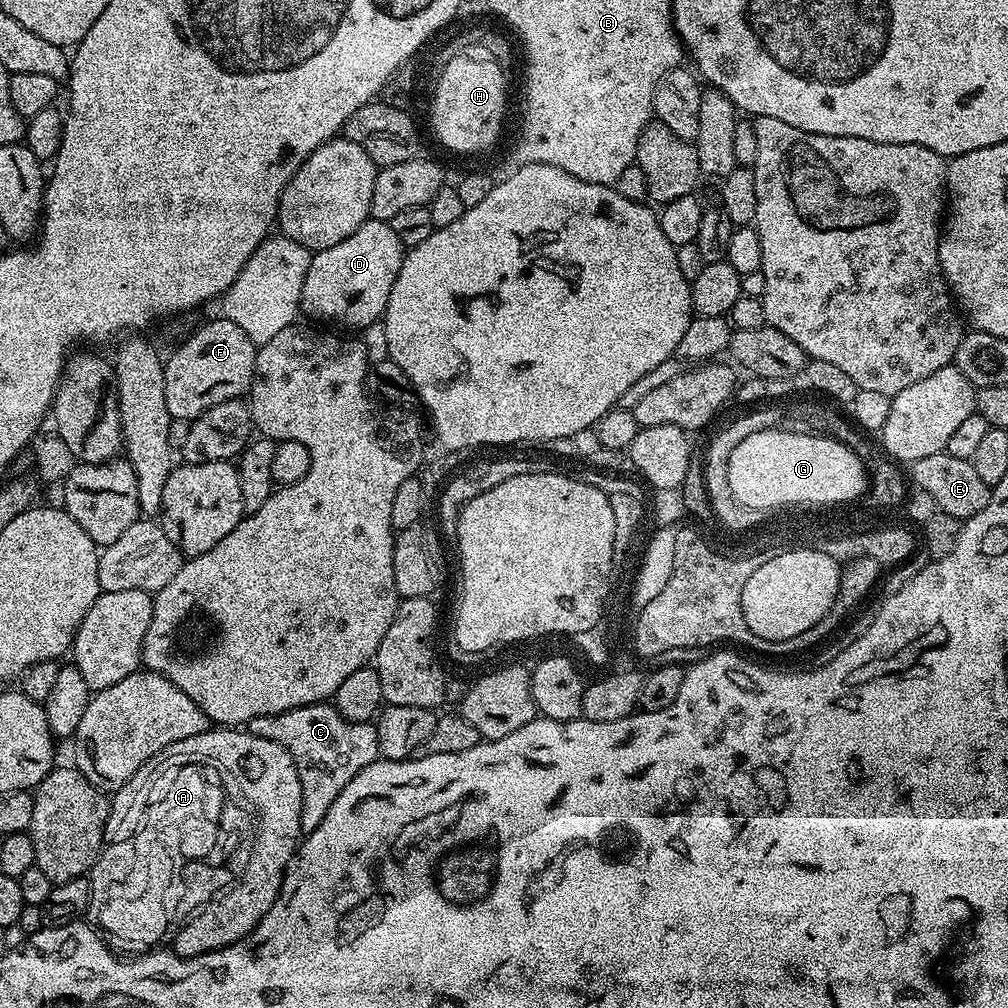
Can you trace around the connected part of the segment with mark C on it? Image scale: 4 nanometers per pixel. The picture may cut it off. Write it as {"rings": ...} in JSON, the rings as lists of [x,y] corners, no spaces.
{"rings":[[[332,702],[307,704],[282,714],[259,716],[248,723],[246,730],[258,738],[278,742],[278,746],[285,748],[294,760],[298,782],[302,782],[300,831],[304,834],[318,830],[318,822],[326,818],[326,810],[334,806],[334,798],[346,790],[350,778],[354,778],[358,770],[366,770],[366,766],[381,759],[375,723],[350,722],[342,718]]]}

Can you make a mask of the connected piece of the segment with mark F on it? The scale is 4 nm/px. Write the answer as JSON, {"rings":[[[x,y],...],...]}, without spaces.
{"rings":[[[217,318],[209,324],[204,324],[189,340],[184,340],[176,348],[176,353],[172,357],[167,357],[164,365],[164,381],[166,382],[166,410],[174,420],[193,421],[201,416],[210,406],[218,406],[218,402],[235,400],[243,397],[251,389],[252,374],[256,370],[257,345],[242,334],[239,326],[234,326],[234,322]]]}

